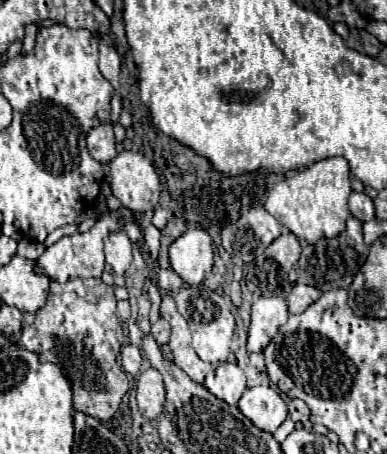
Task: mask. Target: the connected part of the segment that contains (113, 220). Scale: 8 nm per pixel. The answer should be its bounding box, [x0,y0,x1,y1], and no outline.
[37,206,139,282]

